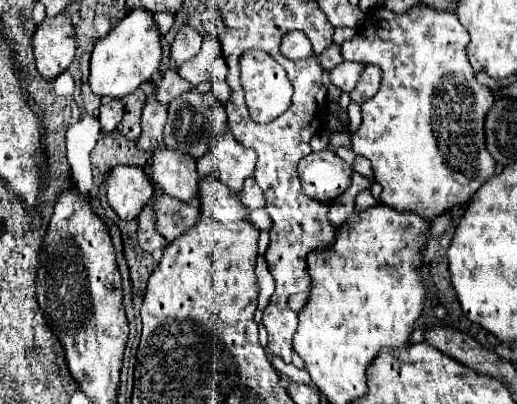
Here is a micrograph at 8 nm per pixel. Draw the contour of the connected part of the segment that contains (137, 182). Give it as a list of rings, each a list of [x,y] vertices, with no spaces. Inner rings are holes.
[[[117,166],[107,178],[107,198],[121,220],[135,220],[153,198],[153,184],[137,166]]]

